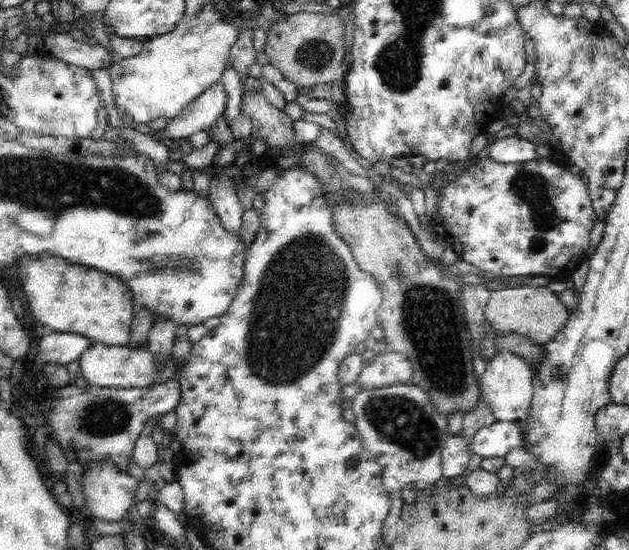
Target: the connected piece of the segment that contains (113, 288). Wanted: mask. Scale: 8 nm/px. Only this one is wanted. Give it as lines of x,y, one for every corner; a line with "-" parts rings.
23,256
17,259
17,275
25,289
25,297
31,305
33,319
39,325
46,325
55,332
75,333
88,337
93,342
105,345
127,346
130,325
134,316
132,295
124,283
110,273
99,269
87,268
85,265
73,264
57,256

